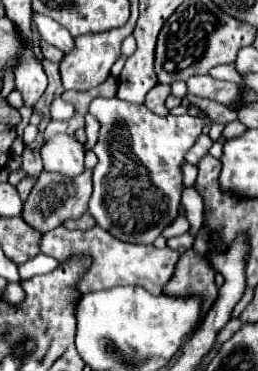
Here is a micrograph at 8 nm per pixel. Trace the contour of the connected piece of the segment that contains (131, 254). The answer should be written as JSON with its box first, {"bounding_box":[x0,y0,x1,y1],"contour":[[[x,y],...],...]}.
{"bounding_box":[42,225,180,295],"contour":[[[100,225],[88,231],[68,231],[64,227],[56,227],[44,235],[42,253],[58,259],[60,263],[66,263],[72,257],[84,257],[84,255],[92,259],[92,265],[80,277],[80,283],[78,283],[80,293],[102,291],[116,285],[140,285],[148,293],[160,295],[166,281],[172,277],[174,265],[180,257],[178,251],[168,249],[168,247],[156,249],[152,245],[130,245],[130,243],[118,241],[116,237],[106,233],[106,229],[102,229]]]}

